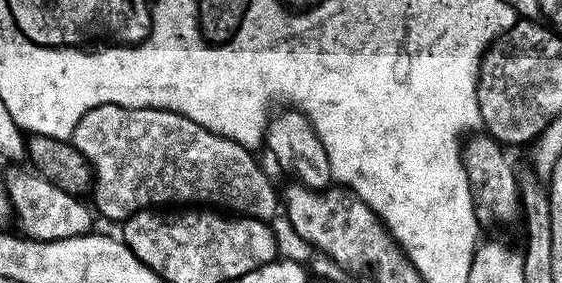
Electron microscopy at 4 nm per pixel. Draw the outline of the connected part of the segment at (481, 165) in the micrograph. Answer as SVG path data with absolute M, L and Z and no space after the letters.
M487 133L473 134L462 147L475 219L486 231L510 226L519 218L522 207L520 183L519 180L516 181L516 175L512 172L512 163L504 151L507 150Z

